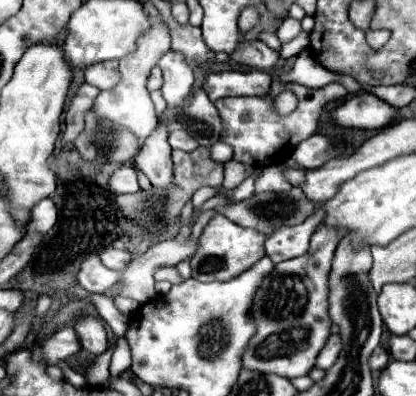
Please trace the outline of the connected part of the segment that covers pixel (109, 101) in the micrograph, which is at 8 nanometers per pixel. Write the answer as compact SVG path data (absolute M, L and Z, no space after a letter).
M163 20L151 24L151 28L145 34L141 34L141 38L137 40L135 52L131 52L129 56L119 60L119 70L121 70L119 86L113 88L111 92L99 92L99 96L93 104L97 116L103 116L115 124L125 126L125 128L131 128L131 132L135 132L141 140L145 140L159 124L159 118L155 114L153 102L147 92L147 76L149 76L151 68L157 64L159 56L163 52L167 52L169 48L171 48L171 36L169 36L167 24Z

